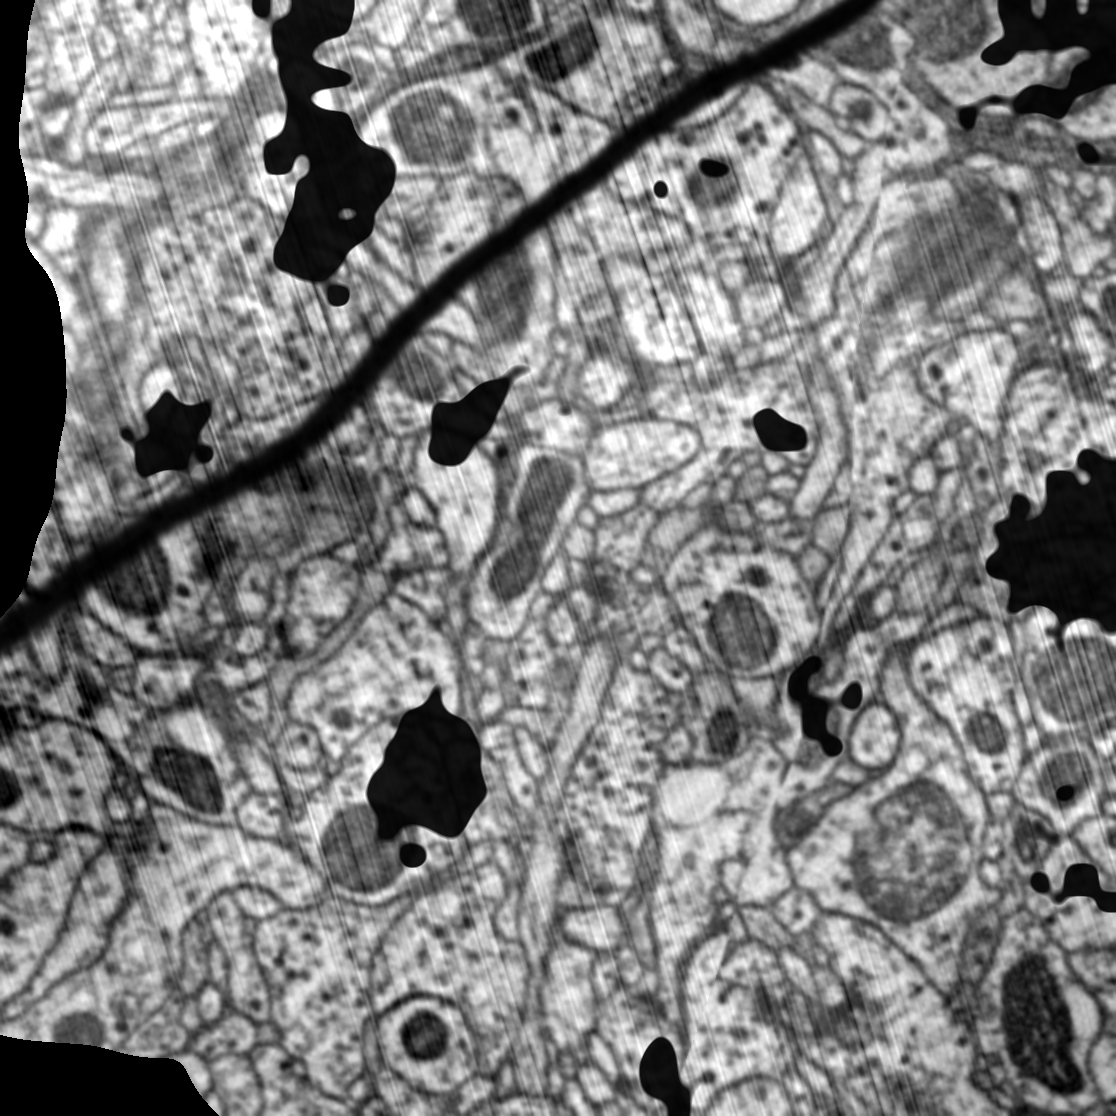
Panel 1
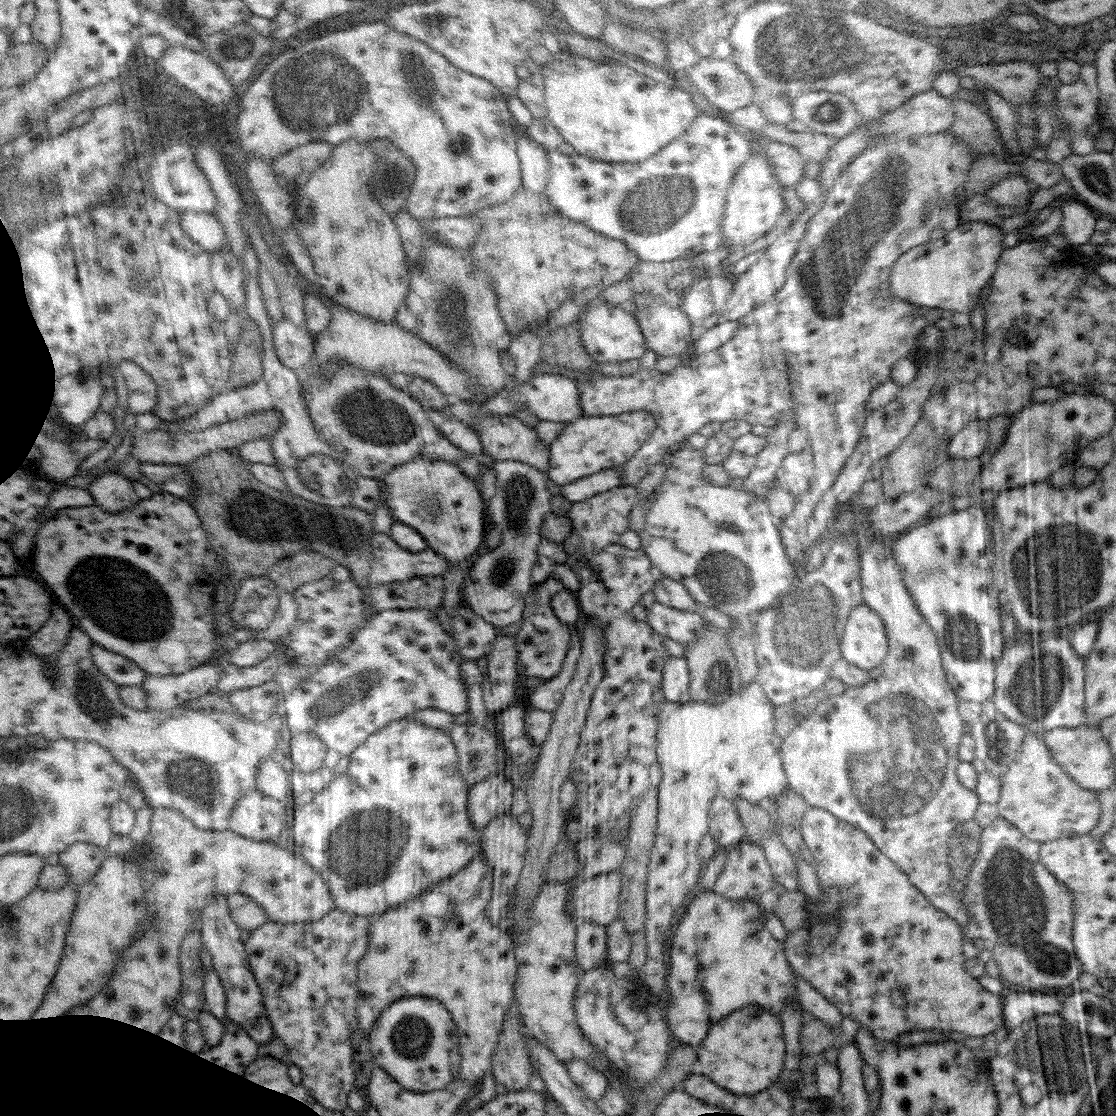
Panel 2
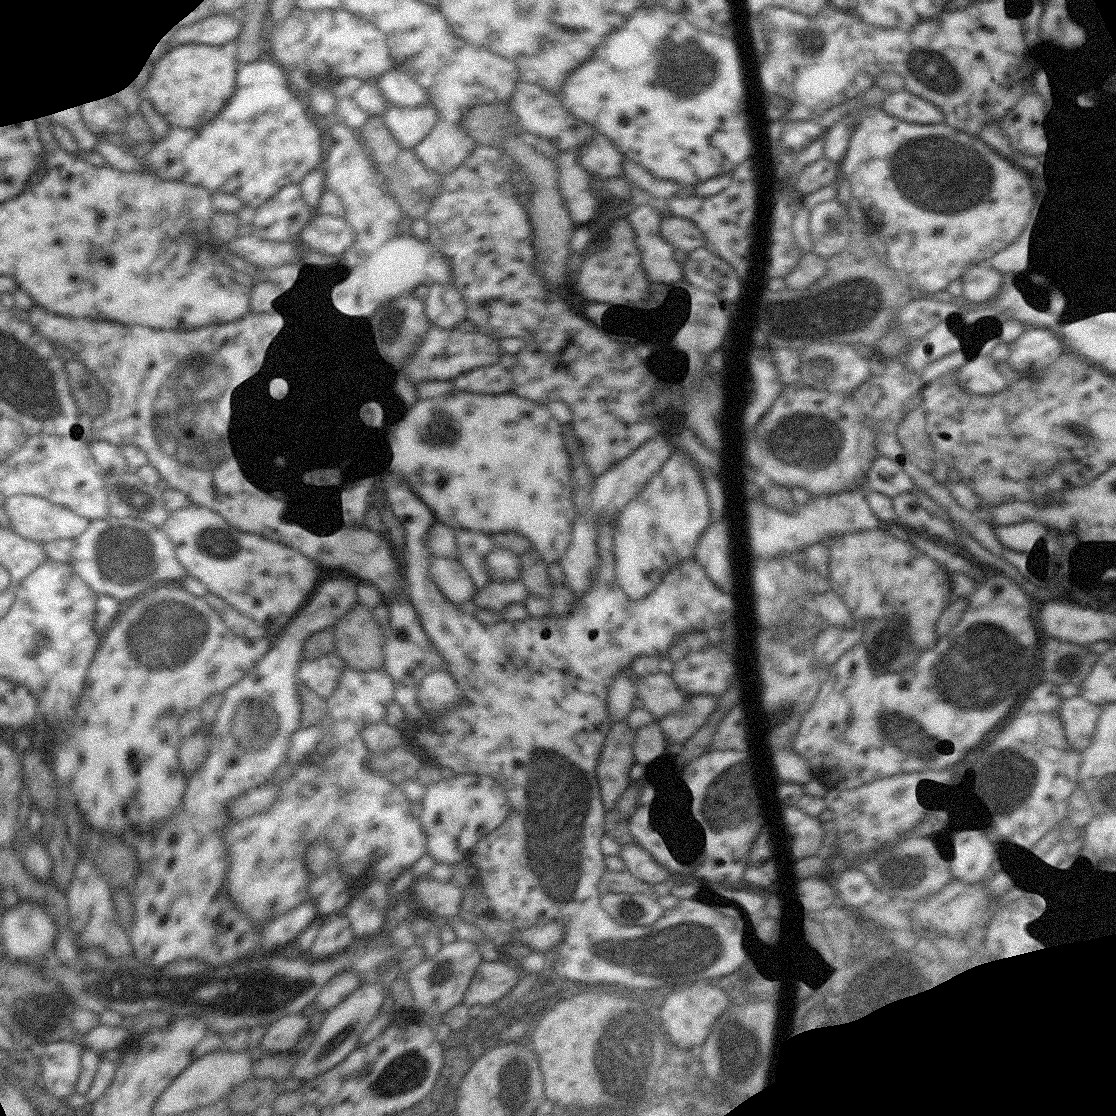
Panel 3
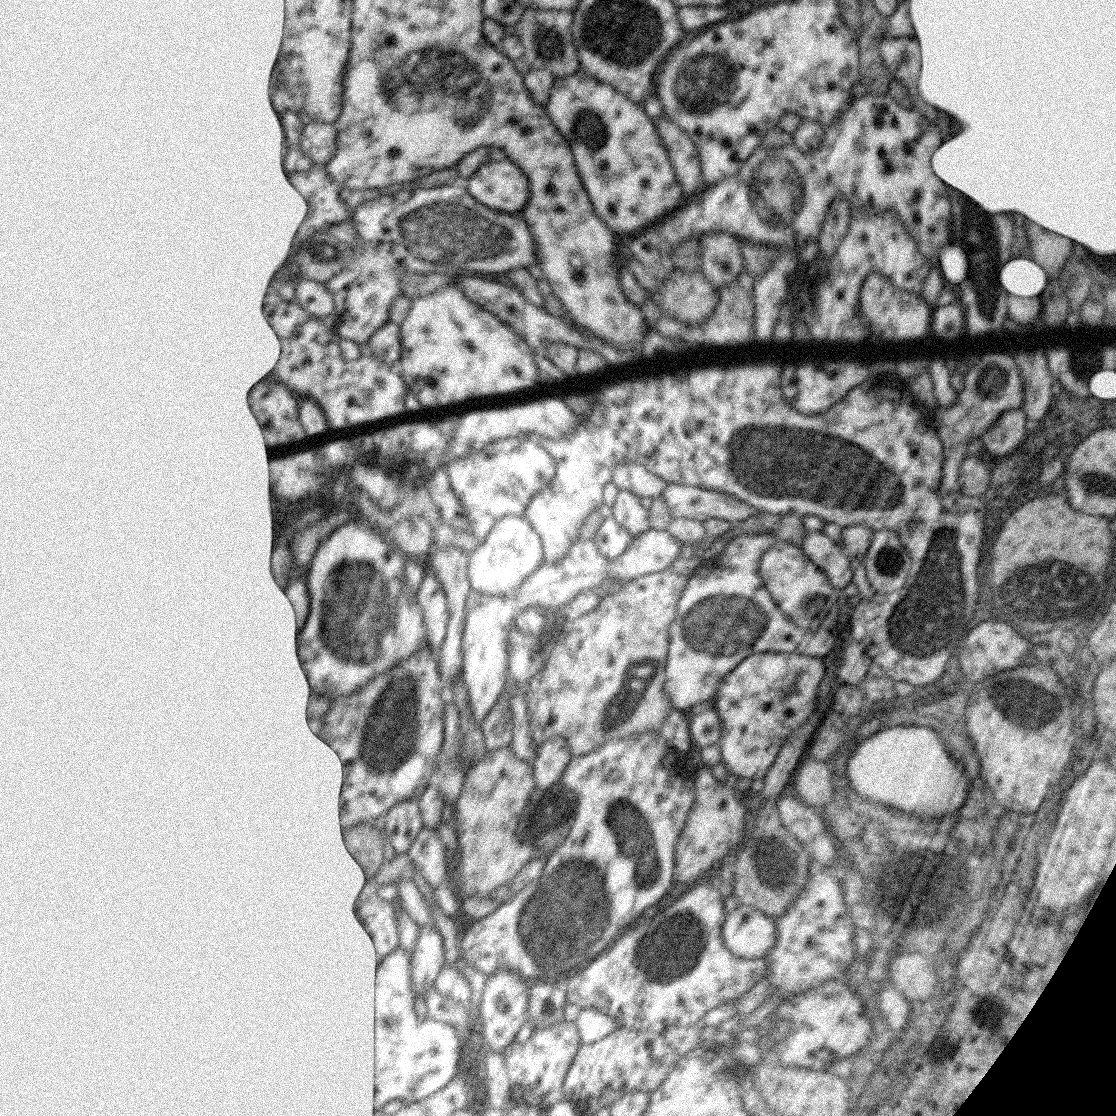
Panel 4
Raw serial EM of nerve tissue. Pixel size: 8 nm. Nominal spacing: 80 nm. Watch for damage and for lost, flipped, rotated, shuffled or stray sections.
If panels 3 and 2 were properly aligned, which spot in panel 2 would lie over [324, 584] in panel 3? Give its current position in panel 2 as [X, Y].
[904, 523]

